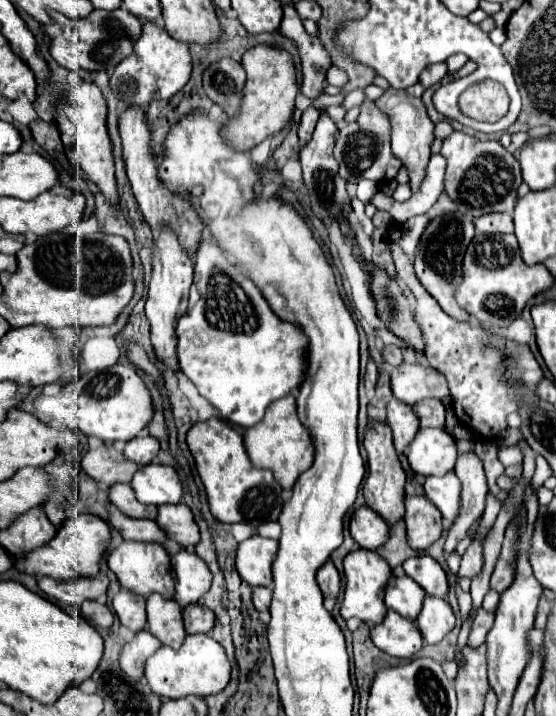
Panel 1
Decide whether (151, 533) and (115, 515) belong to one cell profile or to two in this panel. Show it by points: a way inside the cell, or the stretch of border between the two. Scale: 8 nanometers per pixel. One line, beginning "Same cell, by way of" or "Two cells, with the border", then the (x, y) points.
Same cell, by way of (137, 525)

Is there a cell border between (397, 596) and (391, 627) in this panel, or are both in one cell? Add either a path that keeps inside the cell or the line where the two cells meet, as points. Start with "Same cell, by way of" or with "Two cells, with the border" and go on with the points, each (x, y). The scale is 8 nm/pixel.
Two cells, with the border (389, 609), (399, 612), (400, 616), (408, 618), (408, 620), (415, 621)

